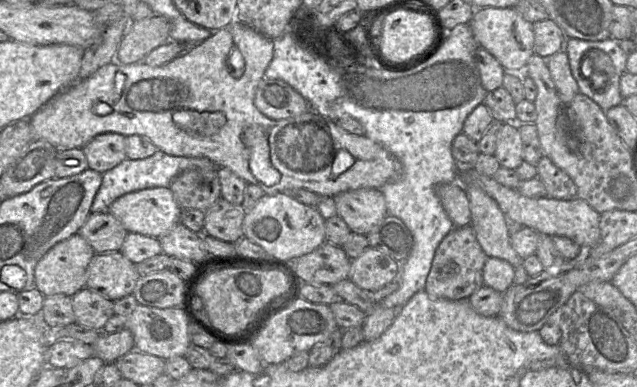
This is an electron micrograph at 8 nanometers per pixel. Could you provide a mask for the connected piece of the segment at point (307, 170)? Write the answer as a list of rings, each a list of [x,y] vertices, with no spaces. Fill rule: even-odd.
[[[232,22],[229,26],[221,28],[216,34],[210,36],[205,41],[194,46],[187,46],[181,55],[170,61],[169,63],[152,67],[143,61],[133,64],[121,64],[117,61],[108,63],[99,68],[94,74],[82,81],[75,81],[68,88],[64,89],[46,104],[44,104],[35,114],[30,117],[33,140],[46,140],[58,149],[83,148],[94,137],[103,133],[118,133],[123,136],[141,135],[147,137],[158,150],[169,155],[182,157],[208,158],[219,168],[227,167],[234,172],[239,178],[247,184],[259,186],[267,195],[280,193],[284,190],[293,188],[303,188],[323,196],[335,196],[341,192],[361,189],[361,188],[377,188],[389,181],[396,180],[401,174],[400,162],[381,144],[374,142],[365,135],[351,134],[335,123],[335,121],[318,114],[315,111],[290,117],[286,119],[273,120],[262,114],[254,104],[254,96],[259,82],[263,79],[264,73],[269,66],[274,53],[274,39],[271,39],[255,29],[246,26],[240,22]],[[236,46],[242,53],[245,61],[245,70],[243,75],[236,79],[228,72],[227,58],[232,48]]]

